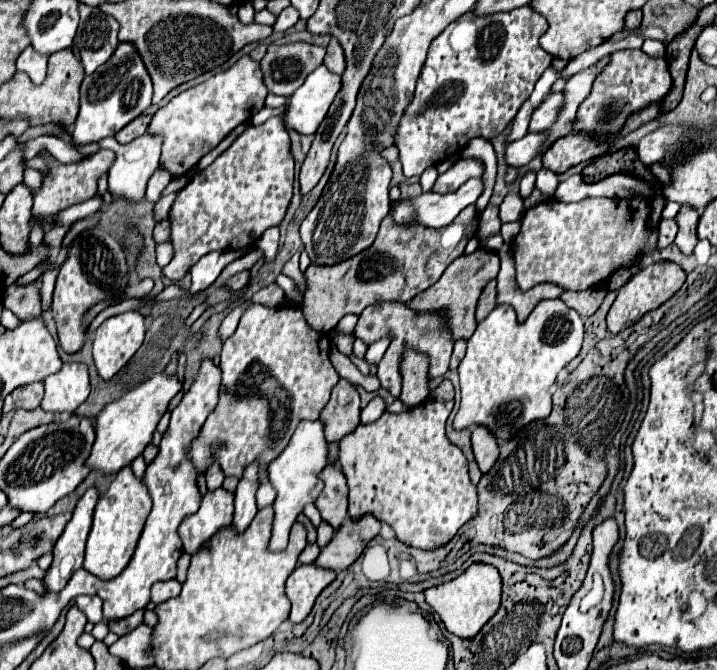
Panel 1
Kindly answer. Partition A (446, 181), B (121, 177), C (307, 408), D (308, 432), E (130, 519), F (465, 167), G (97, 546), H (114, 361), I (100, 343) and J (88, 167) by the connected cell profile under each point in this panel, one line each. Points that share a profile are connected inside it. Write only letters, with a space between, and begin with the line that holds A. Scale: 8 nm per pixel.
A F
B
C
D
E G
H I
J

